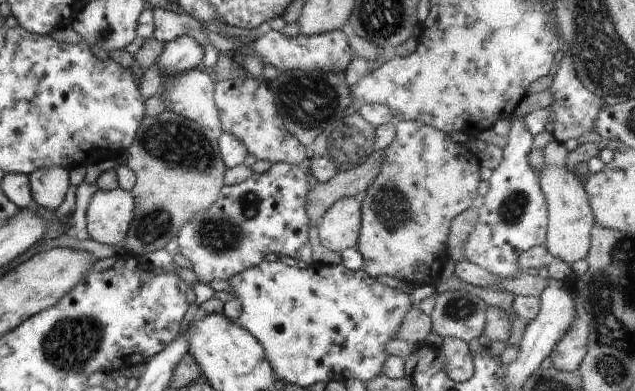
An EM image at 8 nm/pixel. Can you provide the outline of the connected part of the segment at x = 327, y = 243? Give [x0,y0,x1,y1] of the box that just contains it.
[317,198,362,253]

